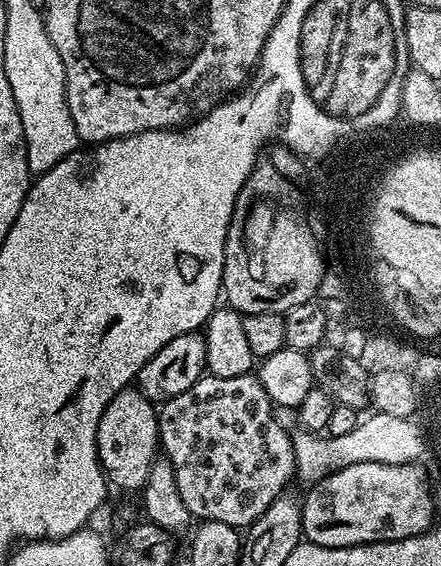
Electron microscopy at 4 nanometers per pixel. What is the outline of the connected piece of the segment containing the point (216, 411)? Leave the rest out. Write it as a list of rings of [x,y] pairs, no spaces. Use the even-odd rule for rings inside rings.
[[[251,373],[233,379],[204,375],[189,391],[181,391],[181,395],[162,402],[158,410],[161,453],[173,467],[177,491],[181,491],[181,500],[192,518],[246,527],[288,488],[291,477],[293,481],[296,476],[295,452],[289,429],[275,418],[275,413],[276,406],[272,405],[265,387],[261,387],[258,376]]]

